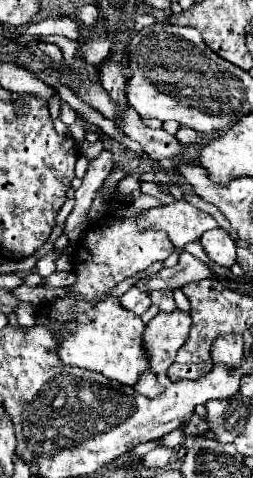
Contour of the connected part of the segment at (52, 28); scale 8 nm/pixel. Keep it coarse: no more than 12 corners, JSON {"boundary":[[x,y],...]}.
{"boundary":[[48,17],[21,35],[62,35],[79,39],[73,19]]}

